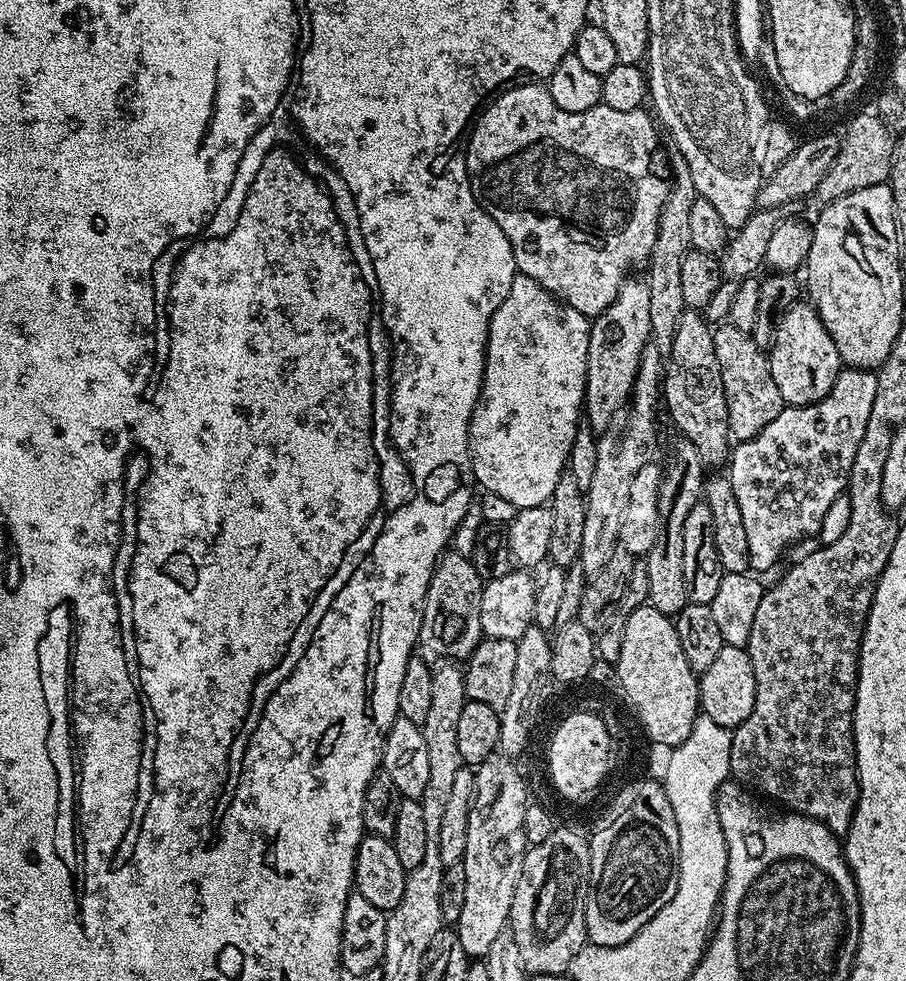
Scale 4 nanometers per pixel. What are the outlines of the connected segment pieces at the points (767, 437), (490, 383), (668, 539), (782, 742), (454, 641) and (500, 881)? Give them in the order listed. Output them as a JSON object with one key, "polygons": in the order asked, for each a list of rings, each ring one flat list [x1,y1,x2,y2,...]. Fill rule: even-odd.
{"polygons":[[[845,367,837,374,834,386,830,394,826,394,826,398,813,404,785,406,778,418,774,418,774,422,766,426,766,430,762,430,754,438,739,441,731,449,726,475,734,486,738,510,742,510,753,573,770,571,780,555,795,540,800,540,803,536,815,537,819,533,827,510,848,487,854,454,858,454,858,442,862,442,862,434,866,434,866,422,870,422,874,394,878,394,875,371]],[[517,274,510,282,510,294,494,310,494,318,488,323,488,346,484,350,484,381,480,387,480,397,468,427,468,449,472,452,472,475,477,485,481,484,484,492,493,492,506,498,506,502,514,502,516,509,533,508,539,504,547,505,554,494,554,486,558,486,558,478,568,462,568,455,574,446,577,428,582,424,584,407,584,391,586,390,586,370,588,369,588,347,590,346,590,324,581,318,578,310,560,303,556,297,545,290,534,278]],[[680,438,677,441,676,453,673,454,668,468,666,464,666,471,660,482,658,542,654,542,654,546,648,551,648,555,643,561,646,566,646,574,650,578,648,603,653,604,658,610,662,610,662,614,673,618,676,618,680,611,689,604,683,561,683,527,690,510,702,500,706,479,706,466,700,461,698,450,694,450,694,446,689,440]],[[820,550,824,552,812,552,809,556,804,556,773,588,769,587,764,593,762,602,758,602,758,611,754,613,754,627,750,630,750,642,748,643,748,657,750,658,750,666,754,666,754,682,756,683,756,697,754,698,754,710,750,714,750,718,746,718,746,722,742,722,732,732,732,745,730,746,730,762,728,763,728,771,733,781,739,782,749,789,755,790,757,793,766,796,774,792,776,800,779,796,784,798,784,806,791,811,808,810,808,816,813,816,818,822,822,822,831,832,843,834,847,832,850,822,852,821,852,809,856,807,856,747,854,746,854,738,852,737,852,711,854,710,854,702,856,701,856,672,860,669,860,640,864,637,864,623,868,620,868,611,872,605,872,599,876,593,876,587,880,581,880,575,886,570,886,562,888,561,888,552,834,552,838,550]],[[448,550,436,561,424,599,424,613,418,641,418,655,430,666,441,662,464,662,484,636,482,630,482,590,485,581,474,570,471,559]],[[493,754,475,769,475,792,469,806,466,850,462,859,466,874,466,900,461,917,454,924,458,942,470,958,487,957,498,934,506,931,514,890,529,845,522,830,522,818,530,803,528,788,515,763,503,754]]]}

